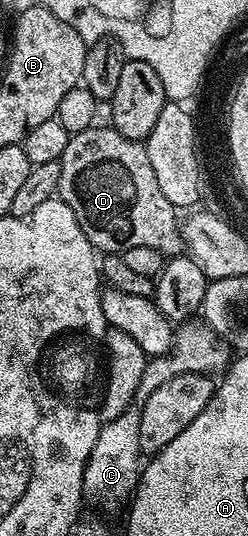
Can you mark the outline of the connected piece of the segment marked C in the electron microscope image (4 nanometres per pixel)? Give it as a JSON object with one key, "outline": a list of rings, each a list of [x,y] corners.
{"outline":[[[191,320],[182,323],[175,331],[173,336],[173,344],[169,351],[161,356],[150,357],[144,366],[142,381],[139,382],[138,389],[135,392],[135,398],[129,403],[129,409],[123,414],[119,414],[119,418],[107,420],[102,423],[99,430],[99,438],[95,442],[95,450],[91,450],[91,458],[85,467],[83,474],[83,486],[81,491],[84,499],[89,500],[97,508],[102,508],[105,512],[113,512],[121,503],[124,505],[126,501],[132,497],[137,490],[137,481],[141,475],[143,467],[142,461],[137,459],[143,456],[141,447],[139,446],[139,422],[141,421],[141,406],[147,402],[151,395],[159,388],[166,385],[171,379],[178,377],[183,373],[199,373],[201,375],[219,374],[229,366],[231,362],[231,350],[220,336],[214,334],[209,326],[202,321],[195,322]]]}

